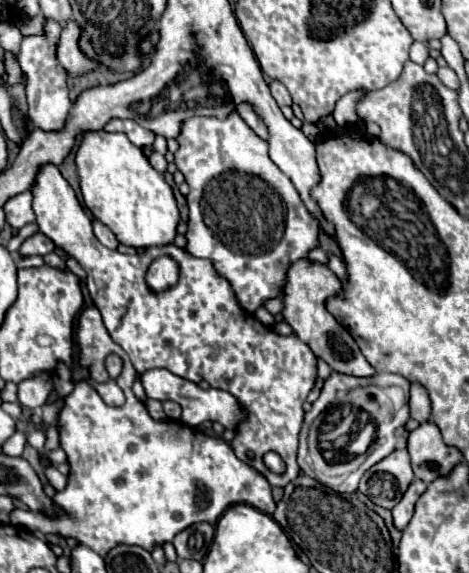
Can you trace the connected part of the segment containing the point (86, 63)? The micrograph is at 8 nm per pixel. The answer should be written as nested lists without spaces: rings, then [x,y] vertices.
[[[70,21],[68,25],[64,25],[56,47],[56,59],[64,67],[68,77],[82,77],[92,73],[96,67],[100,67],[100,63],[96,63],[86,53],[82,53],[78,45],[80,37],[82,37],[80,25],[76,21]]]

